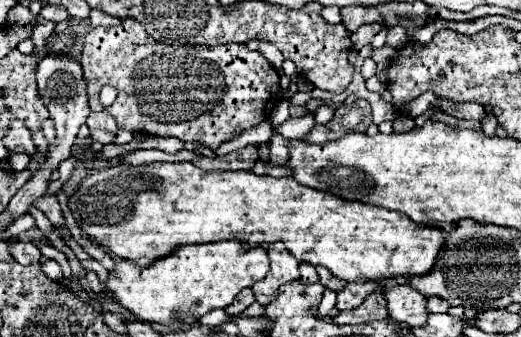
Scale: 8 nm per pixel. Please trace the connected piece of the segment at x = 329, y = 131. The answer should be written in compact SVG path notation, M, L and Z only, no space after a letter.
M356 100L352 106L338 106L334 112L332 122L320 124L312 128L312 134L308 134L304 140L312 144L324 144L330 140L336 140L348 132L366 132L366 128L372 124L372 108L366 100Z

